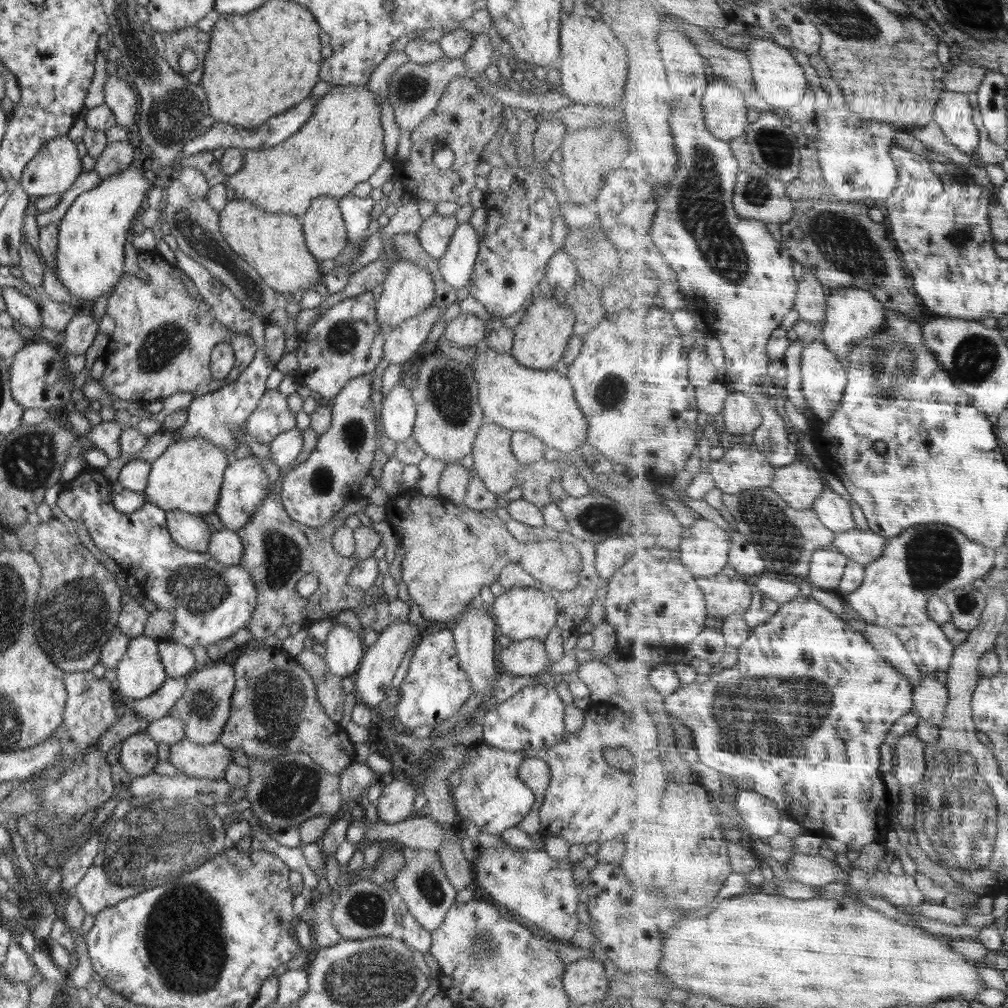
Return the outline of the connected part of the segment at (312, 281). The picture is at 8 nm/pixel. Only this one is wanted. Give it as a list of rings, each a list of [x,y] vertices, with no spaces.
[[[232,196],[226,206],[219,212],[219,218],[220,232],[228,246],[252,268],[255,268],[262,280],[276,292],[294,294],[302,289],[312,289],[321,280],[322,274],[319,269],[319,261],[310,254],[306,246],[299,218],[294,218],[294,216],[288,216],[288,214],[284,213],[269,213],[259,209],[254,203]]]

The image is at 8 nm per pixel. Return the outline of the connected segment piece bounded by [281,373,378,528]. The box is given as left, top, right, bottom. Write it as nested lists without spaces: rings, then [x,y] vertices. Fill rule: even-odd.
[[[374,373],[363,374],[349,380],[342,388],[341,392],[329,401],[332,409],[332,424],[330,428],[319,436],[316,448],[312,450],[307,461],[296,465],[290,472],[285,474],[282,482],[281,502],[292,520],[305,524],[310,528],[318,528],[332,520],[336,514],[347,503],[352,503],[364,498],[360,495],[363,488],[364,478],[370,474],[374,455],[376,454],[378,438],[376,429],[376,414],[372,407],[371,384]]]

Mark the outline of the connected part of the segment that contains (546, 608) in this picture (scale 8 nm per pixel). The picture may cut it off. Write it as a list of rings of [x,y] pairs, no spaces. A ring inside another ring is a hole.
[[[511,588],[495,597],[490,614],[495,619],[496,628],[514,641],[540,639],[545,641],[548,633],[557,623],[557,602],[548,593],[537,588]]]

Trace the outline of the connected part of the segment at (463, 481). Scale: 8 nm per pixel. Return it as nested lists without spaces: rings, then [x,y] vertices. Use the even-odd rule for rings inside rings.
[[[449,462],[439,481],[439,495],[454,506],[464,504],[471,472],[458,462]]]

